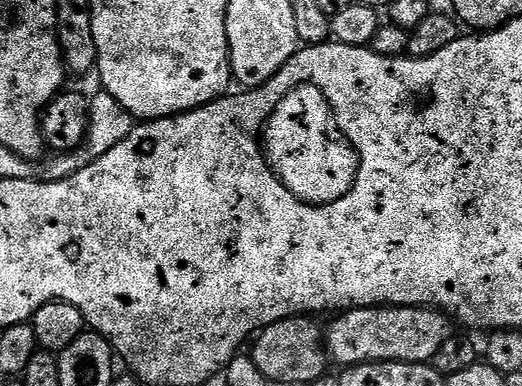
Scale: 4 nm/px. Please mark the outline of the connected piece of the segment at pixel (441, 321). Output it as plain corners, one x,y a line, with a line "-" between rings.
377,306
375,308
354,308
337,315
329,328
326,328
326,352
340,366
355,366
357,364
426,364
438,354
438,346
446,342
450,335
449,317
431,308
393,308

